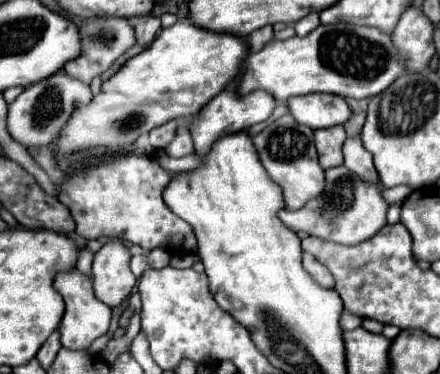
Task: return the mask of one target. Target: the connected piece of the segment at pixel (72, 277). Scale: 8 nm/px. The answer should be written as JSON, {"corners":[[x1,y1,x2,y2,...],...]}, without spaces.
{"corners":[[77,268,65,274,57,274,55,278,55,288,65,300,65,314,59,324,59,334,61,334,61,344,67,350,87,350,91,342,109,330,111,322,111,308,105,306,95,294,93,294,93,282,83,276]]}

